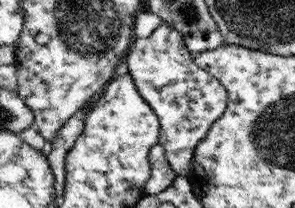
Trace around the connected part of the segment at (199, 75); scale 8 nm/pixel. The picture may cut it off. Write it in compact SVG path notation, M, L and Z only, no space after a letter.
M160 24L148 37L138 37L126 58L128 74L134 80L136 87L156 114L162 125L159 131L159 144L166 152L167 161L180 176L189 177L196 168L196 147L207 138L208 131L216 119L220 119L227 108L228 92L217 77L200 68L195 63L194 53L187 47L183 34L171 24Z

